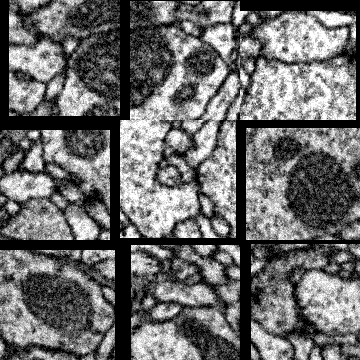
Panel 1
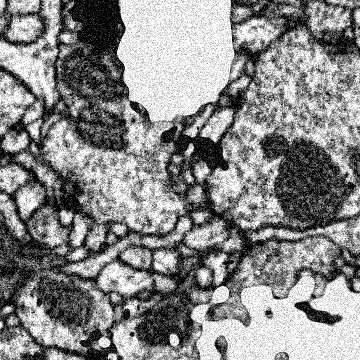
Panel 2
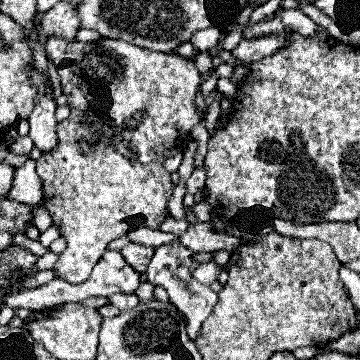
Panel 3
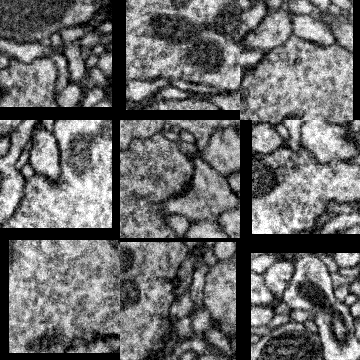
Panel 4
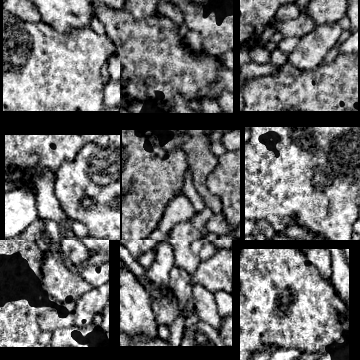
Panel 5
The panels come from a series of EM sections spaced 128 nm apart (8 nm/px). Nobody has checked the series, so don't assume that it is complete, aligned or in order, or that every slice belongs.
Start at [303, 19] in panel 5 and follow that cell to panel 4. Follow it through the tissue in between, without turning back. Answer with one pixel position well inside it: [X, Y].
[312, 102]

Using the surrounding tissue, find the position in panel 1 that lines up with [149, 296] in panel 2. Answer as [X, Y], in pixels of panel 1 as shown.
[159, 301]

